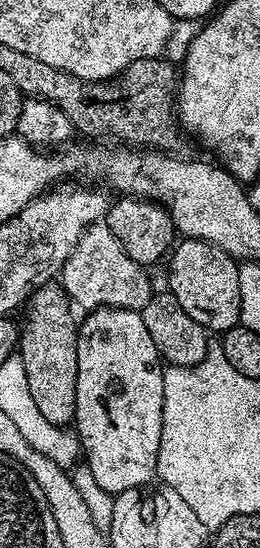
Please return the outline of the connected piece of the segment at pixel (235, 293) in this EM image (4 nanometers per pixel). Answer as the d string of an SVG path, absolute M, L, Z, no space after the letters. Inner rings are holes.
M181 238L167 256L167 290L209 333L223 333L240 323L240 263L213 243L201 239Z

